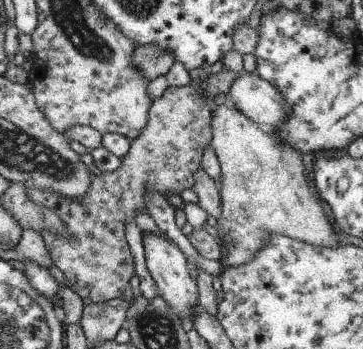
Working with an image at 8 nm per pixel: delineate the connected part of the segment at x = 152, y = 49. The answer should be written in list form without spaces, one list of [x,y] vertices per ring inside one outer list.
[[[155,44],[139,45],[133,52],[135,68],[149,81],[166,76],[175,61],[173,52],[167,52]]]

